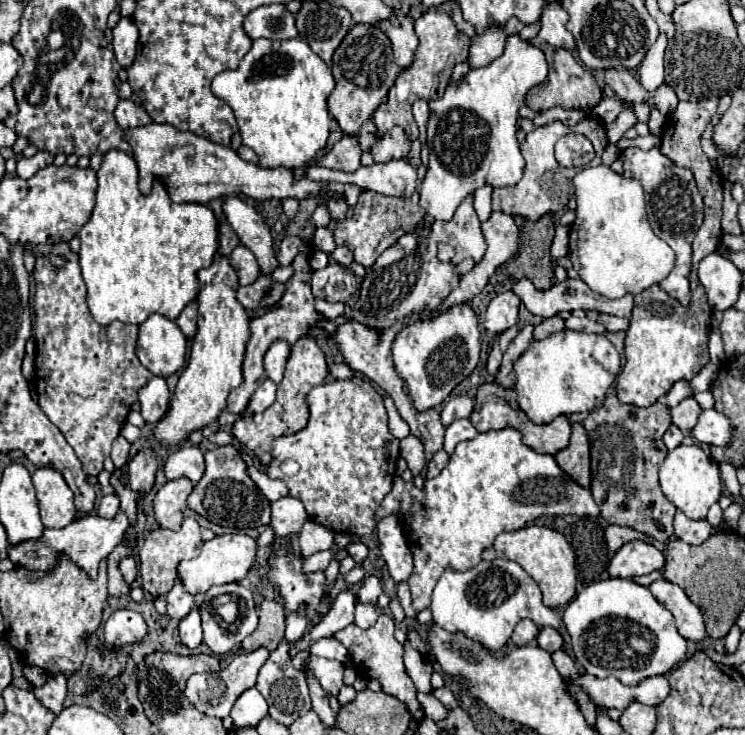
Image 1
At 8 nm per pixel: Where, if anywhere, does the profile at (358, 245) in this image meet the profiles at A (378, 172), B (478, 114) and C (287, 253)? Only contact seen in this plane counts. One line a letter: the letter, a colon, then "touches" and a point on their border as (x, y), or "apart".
A: touches (388, 195)
B: touches (420, 205)
C: apart

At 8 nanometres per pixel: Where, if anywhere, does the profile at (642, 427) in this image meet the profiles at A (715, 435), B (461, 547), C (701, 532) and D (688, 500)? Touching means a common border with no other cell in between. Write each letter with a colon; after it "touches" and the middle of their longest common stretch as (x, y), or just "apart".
A: apart
B: touches (595, 503)
C: touches (673, 522)
D: touches (660, 485)

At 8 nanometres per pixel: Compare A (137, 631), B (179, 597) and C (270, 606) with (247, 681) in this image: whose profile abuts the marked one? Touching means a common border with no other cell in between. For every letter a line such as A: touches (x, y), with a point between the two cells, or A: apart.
A: apart
B: apart
C: touches (256, 649)

